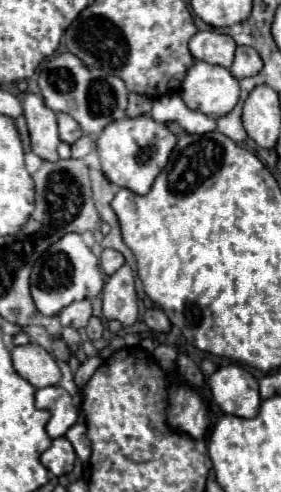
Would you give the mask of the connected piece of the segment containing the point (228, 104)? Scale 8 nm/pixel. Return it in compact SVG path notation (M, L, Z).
M195 62L187 72L179 94L189 108L219 118L237 106L239 80L223 66Z

